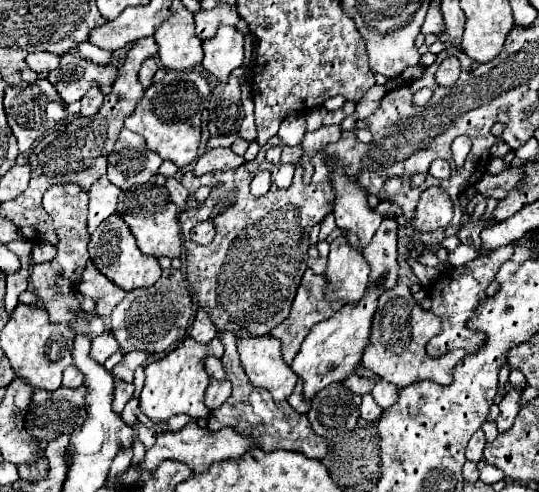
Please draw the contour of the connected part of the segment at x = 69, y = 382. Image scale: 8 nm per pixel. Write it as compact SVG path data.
M69 365L63 373L63 387L81 387L83 385L83 373L75 369L75 365Z

